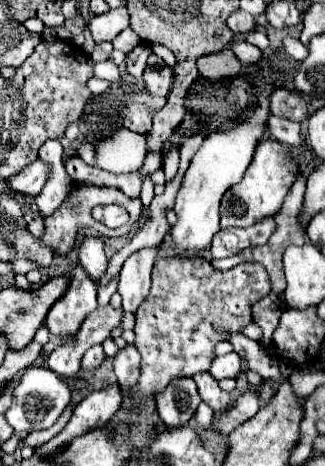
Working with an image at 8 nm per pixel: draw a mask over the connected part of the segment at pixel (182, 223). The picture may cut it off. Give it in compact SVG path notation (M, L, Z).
M260 96L258 108L242 124L238 124L232 130L214 132L204 138L202 146L194 154L194 158L184 174L184 182L176 196L174 212L176 212L178 220L170 228L174 256L184 256L184 254L196 256L196 254L202 254L206 248L210 248L214 234L220 230L220 212L218 212L220 198L230 186L234 186L242 180L242 176L252 160L254 148L264 132L264 122L266 122L268 114L270 114L268 96Z

